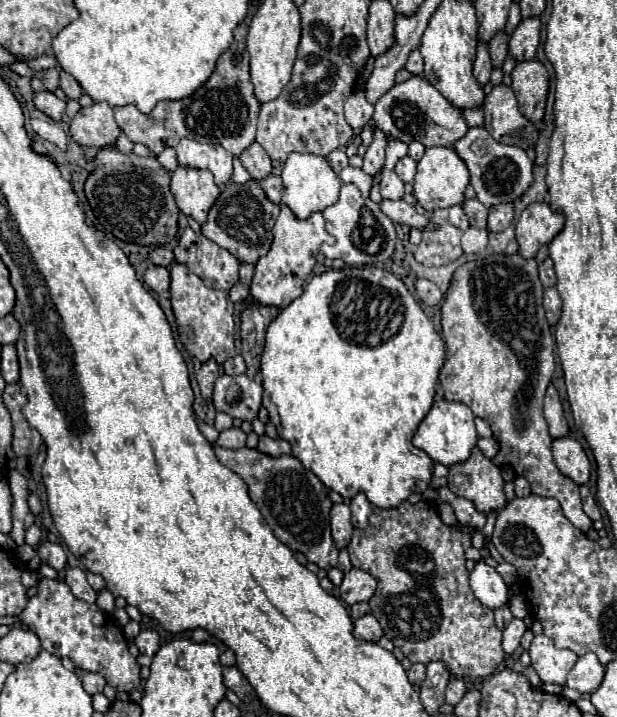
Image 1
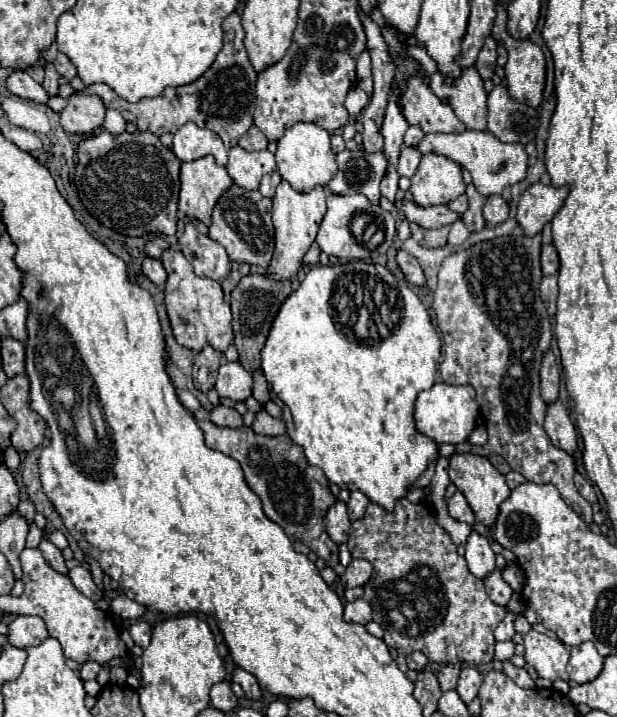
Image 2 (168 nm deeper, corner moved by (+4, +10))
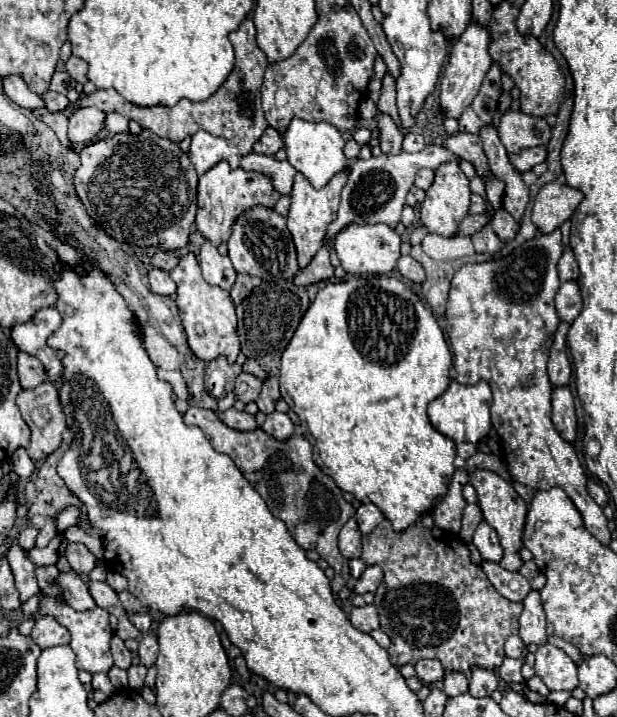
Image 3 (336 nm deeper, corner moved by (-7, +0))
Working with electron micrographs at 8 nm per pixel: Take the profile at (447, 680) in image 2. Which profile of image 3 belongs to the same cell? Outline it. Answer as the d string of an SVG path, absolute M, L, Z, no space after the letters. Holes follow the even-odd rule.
M447 672L445 674L445 682L443 682L443 690L447 696L457 696L467 692L467 678L461 672Z

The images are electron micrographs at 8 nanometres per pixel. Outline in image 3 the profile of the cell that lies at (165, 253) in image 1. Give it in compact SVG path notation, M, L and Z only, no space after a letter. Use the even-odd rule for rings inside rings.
M159 250L159 252L151 258L151 264L153 264L155 268L167 270L167 272L169 272L171 268L175 268L177 262L179 262L179 258L177 258L173 252L165 252L165 250Z

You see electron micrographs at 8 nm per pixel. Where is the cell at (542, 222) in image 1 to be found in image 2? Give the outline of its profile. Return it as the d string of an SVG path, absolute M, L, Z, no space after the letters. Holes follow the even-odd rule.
M536 182L530 188L526 188L520 196L516 214L516 220L524 228L524 234L538 234L544 228L544 224L548 224L554 218L554 214L562 208L568 192L568 186L556 188L542 182Z

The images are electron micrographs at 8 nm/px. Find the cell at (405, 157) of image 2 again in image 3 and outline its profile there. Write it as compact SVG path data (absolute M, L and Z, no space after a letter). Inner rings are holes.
M429 168L419 170L419 174L415 176L415 186L421 188L421 190L427 190L431 186L431 182L433 182L433 176L435 176L435 172L429 170Z

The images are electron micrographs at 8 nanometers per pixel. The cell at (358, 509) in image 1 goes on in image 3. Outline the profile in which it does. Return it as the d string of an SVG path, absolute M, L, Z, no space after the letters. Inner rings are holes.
M365 502L365 504L359 506L359 510L355 514L355 520L359 522L359 530L363 534L369 534L383 520L383 514L381 514L381 510L375 504Z

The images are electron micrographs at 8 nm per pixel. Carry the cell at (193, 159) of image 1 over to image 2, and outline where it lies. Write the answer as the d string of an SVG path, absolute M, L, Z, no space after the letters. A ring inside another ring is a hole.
M192 122L184 124L174 134L172 150L182 162L198 160L208 154L212 154L216 158L216 164L220 164L220 166L224 166L228 160L228 148L222 144L220 136L216 136L216 132L212 132L212 130L198 128Z

